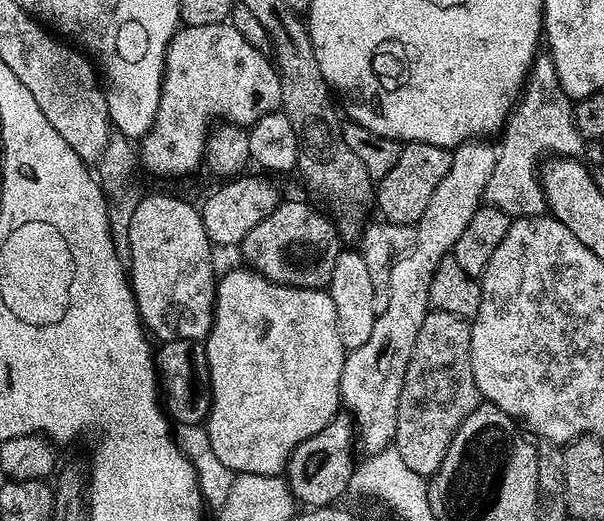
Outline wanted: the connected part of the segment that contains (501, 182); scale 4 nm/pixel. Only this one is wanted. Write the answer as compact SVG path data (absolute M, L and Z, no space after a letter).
M537 53L532 68L528 71L528 80L524 83L520 101L516 103L516 108L502 131L494 173L490 176L490 184L486 184L484 193L484 202L506 212L509 219L535 218L545 213L544 190L540 187L538 173L538 167L545 157L544 150L548 156L576 156L586 146L586 139L582 135L575 132L564 134L566 114L565 111L563 114L560 110L552 110L552 90L554 94L551 53Z

